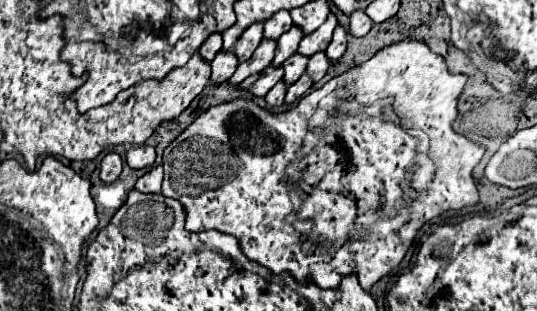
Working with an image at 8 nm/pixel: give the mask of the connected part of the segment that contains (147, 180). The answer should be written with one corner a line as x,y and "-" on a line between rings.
152,166
144,176
138,178
136,190
144,194
158,194
162,184
162,166

